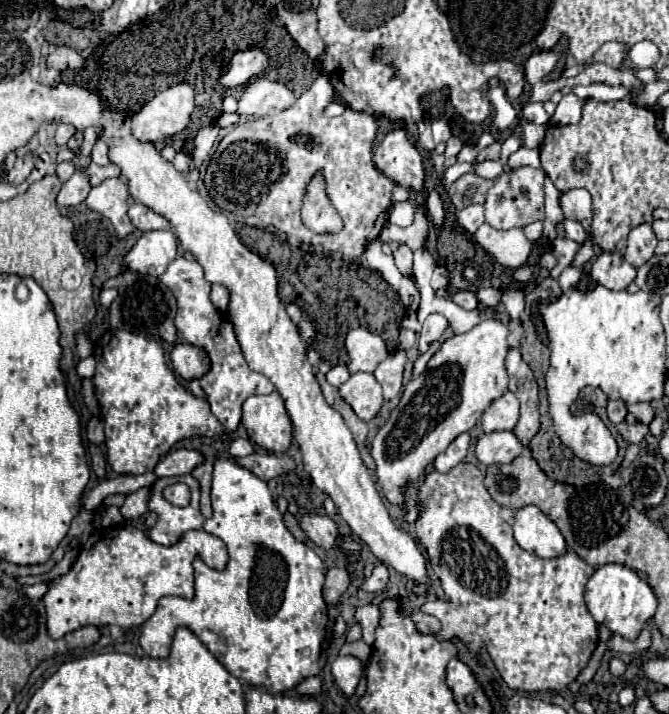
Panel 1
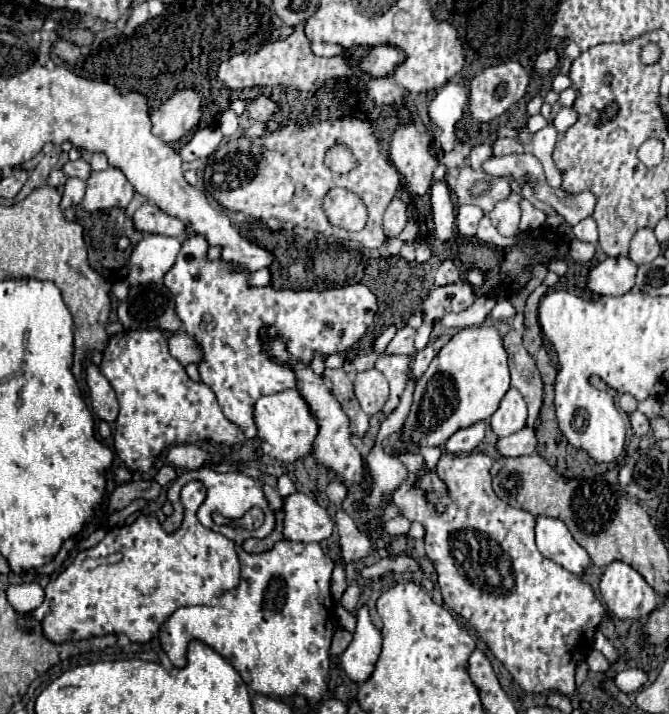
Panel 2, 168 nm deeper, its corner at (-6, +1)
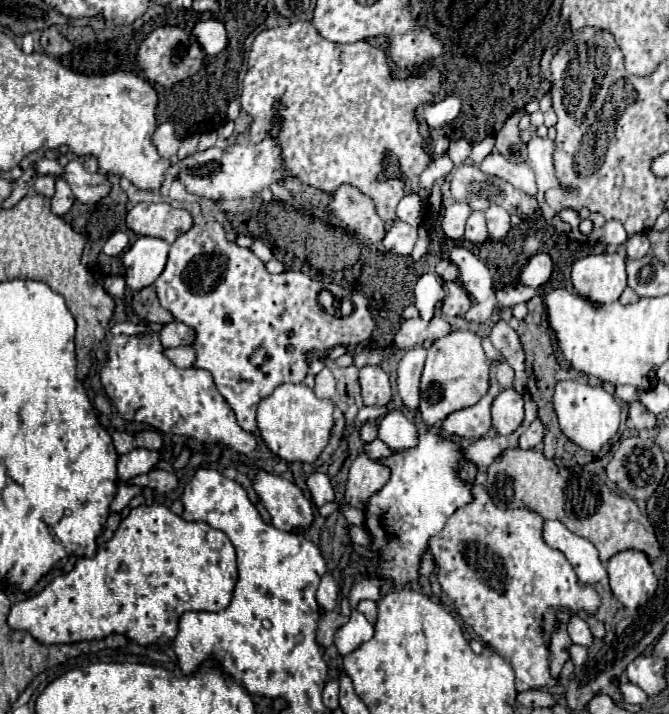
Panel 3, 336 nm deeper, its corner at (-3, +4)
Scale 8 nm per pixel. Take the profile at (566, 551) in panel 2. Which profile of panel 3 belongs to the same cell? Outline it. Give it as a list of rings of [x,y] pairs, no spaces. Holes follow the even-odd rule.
[[[544,522],[544,540],[548,546],[560,550],[568,558],[582,584],[598,584],[608,576],[604,564],[598,560],[596,546],[590,540],[570,532],[562,522]]]

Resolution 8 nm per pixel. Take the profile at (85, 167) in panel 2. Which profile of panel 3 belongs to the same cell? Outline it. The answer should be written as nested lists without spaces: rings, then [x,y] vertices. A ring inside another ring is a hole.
[[[40,158],[32,164],[32,168],[36,170],[38,176],[60,176],[62,172],[62,166],[58,164],[58,160],[50,160],[50,158]]]

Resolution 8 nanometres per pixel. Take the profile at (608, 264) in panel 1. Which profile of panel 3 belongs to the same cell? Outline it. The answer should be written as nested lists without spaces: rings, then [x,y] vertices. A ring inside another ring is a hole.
[[[608,252],[584,256],[572,266],[572,284],[590,302],[616,302],[626,288],[626,260]]]

